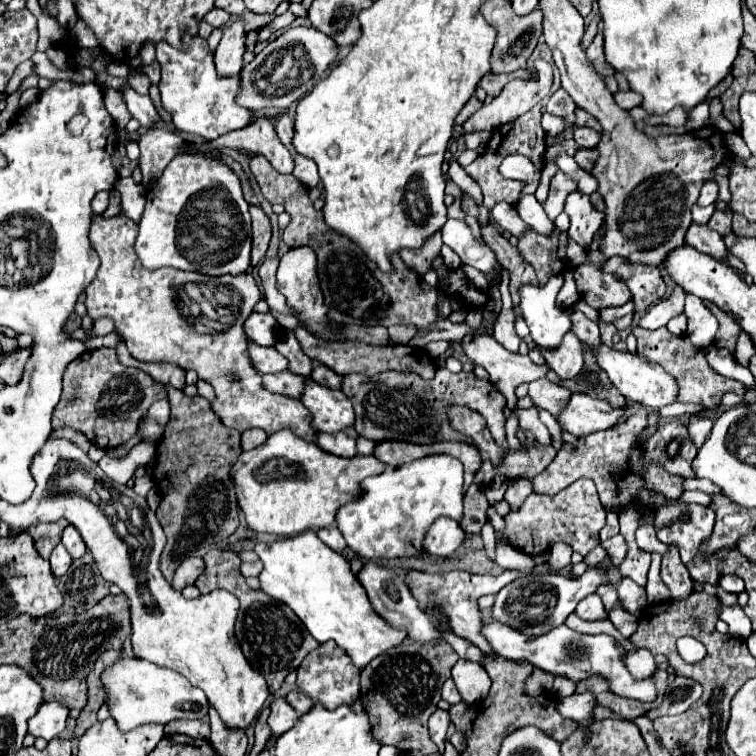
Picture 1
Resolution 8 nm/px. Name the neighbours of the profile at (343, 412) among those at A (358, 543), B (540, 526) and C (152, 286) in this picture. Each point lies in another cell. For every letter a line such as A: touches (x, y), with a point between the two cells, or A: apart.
A: apart
B: apart
C: touches (309, 415)

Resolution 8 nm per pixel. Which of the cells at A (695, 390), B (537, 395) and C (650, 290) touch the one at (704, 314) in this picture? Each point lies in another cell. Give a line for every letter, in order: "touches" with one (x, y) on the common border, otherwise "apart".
A: touches (692, 343)
B: apart
C: apart

